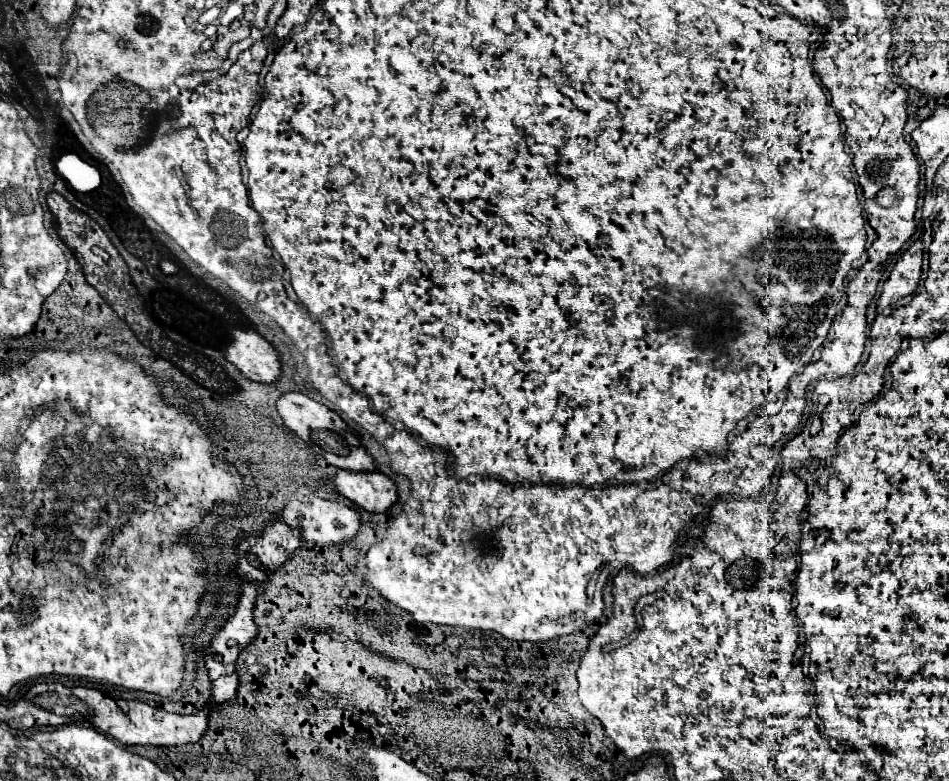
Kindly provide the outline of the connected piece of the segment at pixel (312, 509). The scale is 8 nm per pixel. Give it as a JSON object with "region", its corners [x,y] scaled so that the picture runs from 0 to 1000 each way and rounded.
{"region":[[[308,635],[308,640],[299,650],[299,668],[314,679],[320,691],[333,694],[333,697],[360,697],[369,694],[377,679],[379,679],[379,658],[375,653],[369,653],[362,645],[339,640],[339,638],[325,638],[325,635]]]}

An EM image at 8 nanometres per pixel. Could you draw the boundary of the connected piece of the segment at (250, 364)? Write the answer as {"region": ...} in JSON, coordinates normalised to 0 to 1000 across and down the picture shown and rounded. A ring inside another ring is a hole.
{"region":[[[247,420],[242,425],[242,440],[238,458],[253,471],[257,481],[270,489],[291,489],[297,479],[295,453],[268,423]]]}

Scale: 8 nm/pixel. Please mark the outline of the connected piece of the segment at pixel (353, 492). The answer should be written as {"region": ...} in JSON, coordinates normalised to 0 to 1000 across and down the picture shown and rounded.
{"region":[[[356,602],[356,630],[388,656],[409,656],[419,640],[417,620],[403,604]]]}

